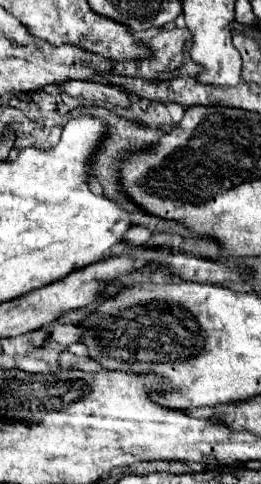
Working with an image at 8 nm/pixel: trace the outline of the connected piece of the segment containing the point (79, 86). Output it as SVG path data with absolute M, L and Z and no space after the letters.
M71 80L71 84L57 84L65 94L87 98L95 102L111 102L117 106L129 106L127 92L123 92L119 86L93 82L93 80Z

